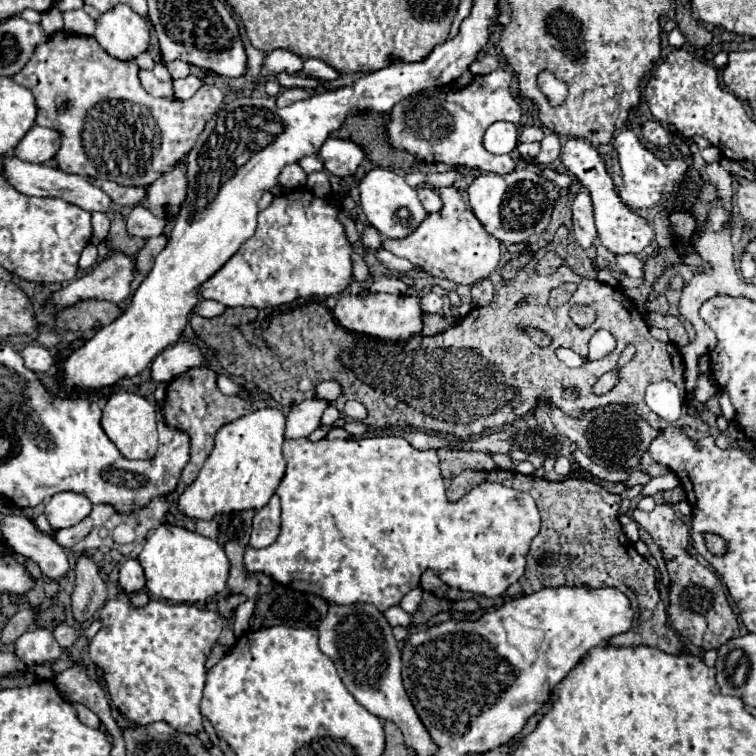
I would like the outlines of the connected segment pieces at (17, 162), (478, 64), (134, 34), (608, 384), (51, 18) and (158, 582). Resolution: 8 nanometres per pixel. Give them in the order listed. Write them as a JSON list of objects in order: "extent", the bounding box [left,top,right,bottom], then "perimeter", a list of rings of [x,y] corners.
[{"extent":[2,156,112,212],"perimeter":[[[4,156],[2,158],[2,174],[4,178],[22,194],[28,194],[28,196],[56,196],[56,198],[62,198],[70,204],[76,204],[88,212],[106,212],[112,204],[110,196],[104,194],[100,188],[92,186],[90,180],[86,176],[78,176],[78,174],[66,174],[58,168],[50,168],[50,166],[44,166],[44,164],[30,164],[30,162],[22,162],[20,158],[16,156]]]},{"extent":[470,54,500,76],"perimeter":[[[480,54],[478,56],[478,60],[470,66],[470,72],[474,74],[474,76],[484,76],[484,74],[488,74],[488,72],[494,72],[494,70],[498,70],[500,68],[500,62],[498,62],[498,58],[496,56],[492,56],[492,54]]]},{"extent":[94,4,150,60],"perimeter":[[[118,4],[100,16],[94,38],[112,58],[132,60],[148,50],[150,28],[130,6]]]},{"extent":[594,374,618,394],"perimeter":[[[604,374],[596,384],[594,384],[594,394],[606,394],[608,390],[612,390],[612,386],[618,382],[618,378],[614,374]]]},{"extent":[40,8,62,34],"perimeter":[[[50,8],[48,12],[44,12],[42,14],[42,22],[40,22],[40,26],[44,28],[44,32],[48,32],[48,34],[54,34],[54,32],[58,32],[58,30],[62,30],[62,12],[58,10],[58,8]]]},{"extent":[138,524,230,604],"perimeter":[[[162,524],[148,534],[146,544],[138,554],[138,562],[144,568],[146,588],[152,596],[188,604],[204,602],[222,592],[230,570],[230,562],[218,542],[172,524]]]}]

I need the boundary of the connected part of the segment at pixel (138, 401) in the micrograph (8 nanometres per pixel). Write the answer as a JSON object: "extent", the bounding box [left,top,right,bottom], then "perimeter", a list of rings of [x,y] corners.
{"extent":[100,392,158,460],"perimeter":[[[130,392],[112,394],[106,402],[106,406],[102,408],[100,426],[106,432],[106,436],[116,444],[116,448],[122,452],[124,458],[148,460],[156,454],[156,446],[158,446],[156,410],[144,396],[130,394]]]}

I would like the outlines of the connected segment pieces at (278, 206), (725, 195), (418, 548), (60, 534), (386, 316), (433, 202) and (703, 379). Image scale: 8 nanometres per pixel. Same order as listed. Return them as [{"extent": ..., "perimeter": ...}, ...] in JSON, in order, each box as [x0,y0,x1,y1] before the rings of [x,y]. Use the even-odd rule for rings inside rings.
[{"extent":[200,188,352,308],"perimeter":[[[308,188],[292,190],[288,194],[280,194],[274,202],[258,214],[256,234],[246,240],[240,250],[212,276],[200,286],[200,296],[216,300],[224,306],[254,306],[254,308],[276,308],[282,304],[290,304],[294,298],[324,298],[336,296],[344,292],[352,282],[352,246],[346,240],[344,226],[338,222],[338,206],[324,198],[312,196]]]},{"extent":[706,164,734,208],"perimeter":[[[708,164],[706,166],[706,172],[710,176],[710,182],[716,186],[716,192],[718,192],[718,200],[720,204],[724,204],[724,208],[734,208],[732,202],[734,202],[734,184],[732,184],[732,176],[718,164]]]},{"extent":[244,436,540,610],"perimeter":[[[372,436],[372,438],[360,438],[360,440],[320,440],[320,442],[310,442],[306,438],[284,440],[284,458],[286,458],[286,474],[276,490],[276,494],[280,496],[280,502],[282,502],[282,532],[280,532],[278,540],[266,548],[248,546],[244,564],[246,564],[248,572],[264,572],[284,586],[290,586],[290,588],[302,590],[302,592],[312,592],[332,604],[368,602],[368,604],[374,604],[378,610],[386,610],[386,608],[398,604],[406,592],[410,592],[412,588],[418,586],[424,570],[436,572],[436,576],[452,588],[474,592],[474,594],[500,596],[510,584],[518,582],[518,578],[522,576],[530,542],[540,530],[540,514],[538,514],[538,508],[536,508],[536,502],[532,500],[532,496],[518,492],[514,488],[506,488],[498,482],[484,482],[484,484],[472,488],[460,502],[448,502],[446,490],[444,490],[444,478],[440,474],[440,464],[438,464],[438,452],[436,450],[416,450],[400,436],[382,436],[382,438]]]},{"extent":[54,518,92,548],"perimeter":[[[84,518],[82,522],[70,526],[70,528],[62,528],[54,532],[54,540],[62,546],[62,548],[72,548],[76,542],[80,542],[88,532],[92,530],[92,520]]]},{"extent":[332,294,422,342],"perimeter":[[[344,294],[338,298],[336,308],[332,310],[334,318],[344,326],[346,330],[358,332],[358,334],[370,334],[388,342],[408,340],[412,336],[418,336],[422,332],[422,308],[420,298],[416,296],[394,296],[394,294],[366,294],[364,298],[356,298],[354,294]]]},{"extent":[416,188,442,212],"perimeter":[[[418,188],[416,192],[418,192],[418,198],[420,198],[420,202],[422,202],[426,212],[438,212],[442,208],[442,200],[440,200],[440,196],[434,190]]]},{"extent":[694,374,718,402],"perimeter":[[[700,374],[698,386],[696,386],[696,390],[694,390],[696,398],[698,398],[700,402],[708,402],[708,398],[710,398],[712,394],[716,394],[716,392],[718,392],[718,388],[714,386],[710,374]]]}]

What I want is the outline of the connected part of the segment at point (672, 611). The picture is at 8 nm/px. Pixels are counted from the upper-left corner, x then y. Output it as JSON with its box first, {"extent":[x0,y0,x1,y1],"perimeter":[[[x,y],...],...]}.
{"extent":[668,556,740,650],"perimeter":[[[680,556],[680,562],[668,562],[668,574],[670,574],[668,620],[680,636],[688,638],[694,646],[702,650],[716,650],[726,640],[736,638],[740,634],[738,618],[728,604],[726,586],[710,568],[702,566],[694,556],[690,558]]]}

